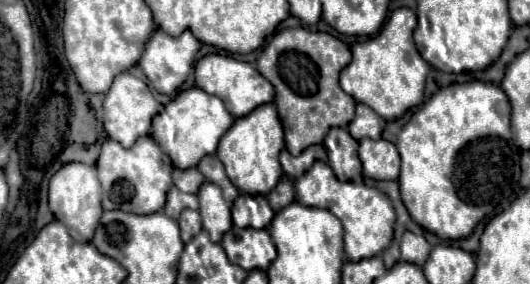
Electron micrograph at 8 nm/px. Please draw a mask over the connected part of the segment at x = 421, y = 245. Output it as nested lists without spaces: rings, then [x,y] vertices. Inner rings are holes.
[[[409,231],[403,235],[403,241],[401,241],[401,259],[403,261],[409,261],[409,263],[421,267],[427,261],[429,251],[431,251],[431,245],[425,241],[425,237],[409,233]]]

